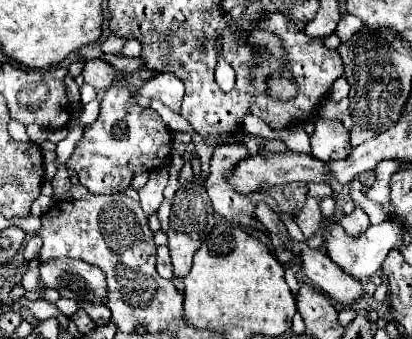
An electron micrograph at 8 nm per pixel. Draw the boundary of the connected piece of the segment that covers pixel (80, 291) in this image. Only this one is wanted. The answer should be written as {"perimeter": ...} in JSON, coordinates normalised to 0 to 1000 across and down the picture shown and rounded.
{"perimeter":[[[136,761],[117,773],[97,773],[97,832],[112,838],[112,850],[131,850],[146,861],[150,879],[175,879],[175,885],[209,885],[209,891],[252,891],[257,873],[257,826],[248,802],[199,767],[175,767],[175,761]]]}

